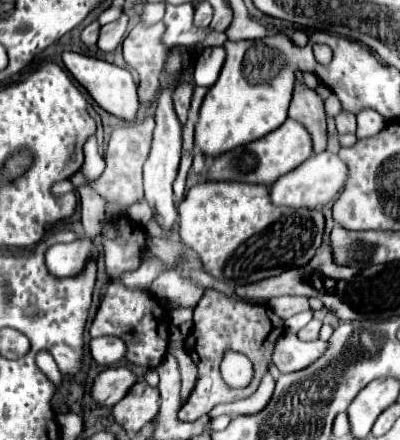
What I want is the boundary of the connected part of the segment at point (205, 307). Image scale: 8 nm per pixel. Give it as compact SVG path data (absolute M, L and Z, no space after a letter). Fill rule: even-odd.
M205 289L201 301L195 305L193 321L195 321L195 325L193 325L191 337L195 339L195 345L191 345L191 353L193 353L193 361L199 367L199 377L197 377L195 389L191 391L189 399L179 409L181 421L195 421L201 415L207 415L219 403L229 403L235 399L249 397L257 389L261 377L267 373L267 365L271 361L275 341L283 333L283 319L279 319L275 313L271 313L271 309L267 305L263 307L263 305L251 305L245 301L237 301L215 289ZM225 349L239 351L239 353L247 355L251 359L251 363L255 363L255 375L247 387L233 389L221 379L219 363L223 359Z

